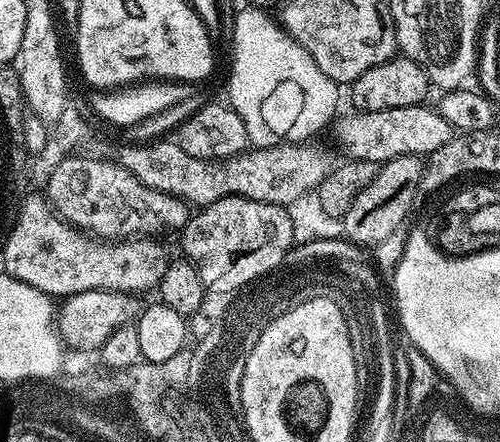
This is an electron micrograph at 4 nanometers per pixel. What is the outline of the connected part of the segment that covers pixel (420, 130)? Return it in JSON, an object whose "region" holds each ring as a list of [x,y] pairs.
{"region":[[[422,104],[407,108],[387,108],[383,112],[349,112],[346,118],[336,119],[337,142],[349,153],[346,155],[350,159],[371,160],[378,164],[404,154],[431,155],[450,140],[451,127],[436,109],[429,107],[428,110],[427,107],[428,105]]]}

